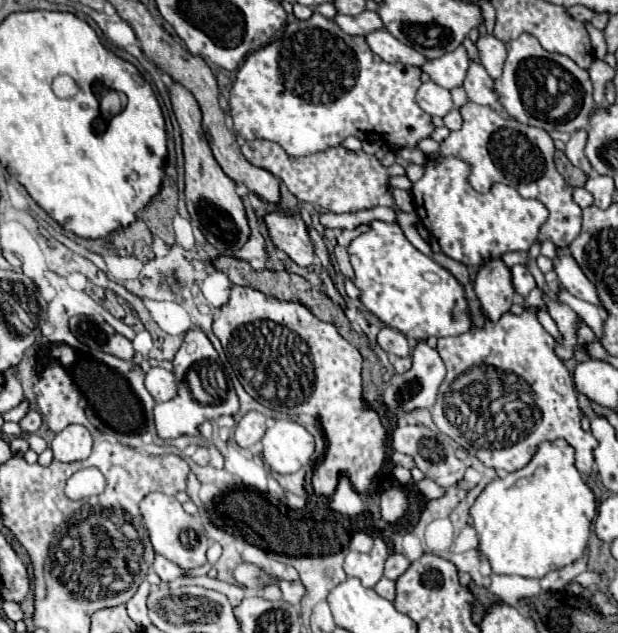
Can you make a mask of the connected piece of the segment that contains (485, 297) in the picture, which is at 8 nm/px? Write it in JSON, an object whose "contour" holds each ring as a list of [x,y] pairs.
{"contour":[[[493,259],[487,267],[477,273],[475,293],[481,301],[485,315],[491,321],[497,321],[515,301],[515,289],[511,285],[509,267],[505,267],[499,259]]]}

